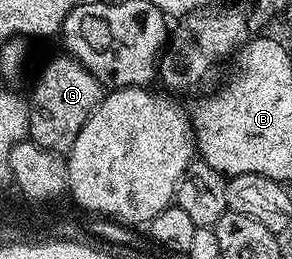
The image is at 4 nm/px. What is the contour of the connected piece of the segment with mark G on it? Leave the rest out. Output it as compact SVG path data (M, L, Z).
M69 54L54 56L38 72L38 81L28 95L28 136L44 150L69 153L76 134L96 110L104 95L104 86L79 60Z

